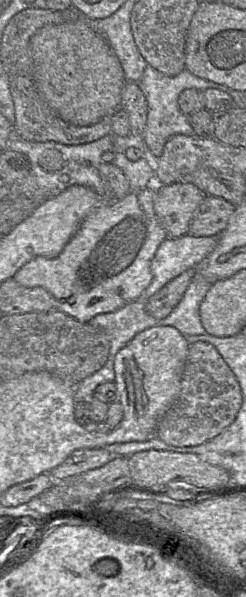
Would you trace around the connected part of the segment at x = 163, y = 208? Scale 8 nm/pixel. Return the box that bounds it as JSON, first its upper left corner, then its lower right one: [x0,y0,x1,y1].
[154,182,206,238]

